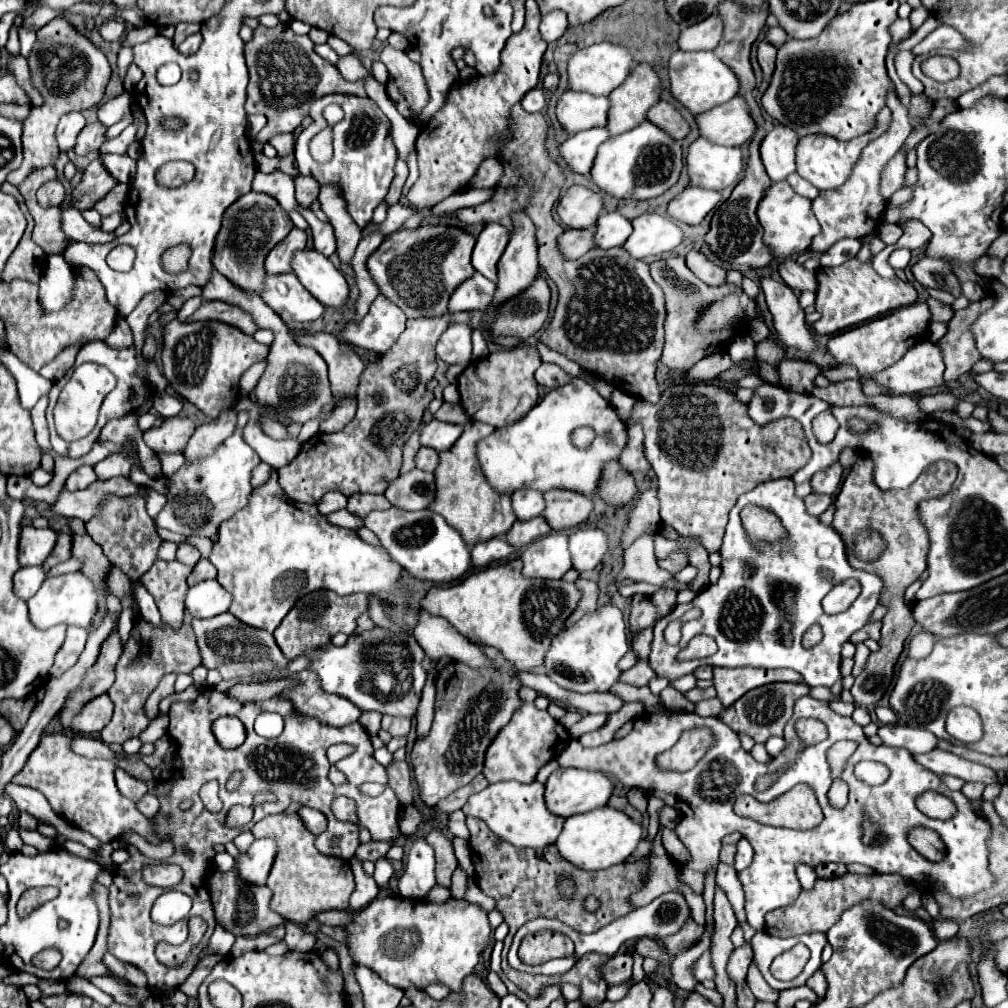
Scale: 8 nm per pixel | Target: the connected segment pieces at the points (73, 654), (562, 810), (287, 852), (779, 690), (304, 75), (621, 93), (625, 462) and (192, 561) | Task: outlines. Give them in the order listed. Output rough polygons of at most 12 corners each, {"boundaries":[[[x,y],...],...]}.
{"boundaries":[[[67,628],[49,674],[61,676],[77,662],[87,642],[87,630]],[[559,768],[545,784],[557,816],[591,812],[613,796],[603,772]],[[295,814],[265,816],[277,838],[271,910],[297,924],[349,910],[349,862],[317,852]],[[765,684],[719,718],[765,744],[783,736],[807,684]],[[289,24],[245,44],[255,140],[293,132],[311,102],[367,96]],[[641,62],[615,92],[613,136],[647,120],[661,100],[661,78]],[[629,428],[619,464],[629,474],[649,474],[643,428]],[[181,542],[177,560],[189,566],[199,562],[201,554],[189,542]]]}

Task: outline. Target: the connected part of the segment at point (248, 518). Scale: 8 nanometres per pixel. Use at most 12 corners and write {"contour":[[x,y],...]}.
{"contour":[[277,472],[209,560],[273,632],[321,588],[413,598],[383,546],[289,500]]}

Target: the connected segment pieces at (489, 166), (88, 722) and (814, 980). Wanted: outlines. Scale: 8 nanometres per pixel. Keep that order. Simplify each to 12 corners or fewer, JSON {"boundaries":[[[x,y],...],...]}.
{"boundaries":[[[497,158],[481,162],[471,188],[495,188],[503,176]],[[107,694],[89,700],[69,728],[97,734],[113,716]],[[823,970],[807,980],[815,994],[825,996],[827,978]]]}

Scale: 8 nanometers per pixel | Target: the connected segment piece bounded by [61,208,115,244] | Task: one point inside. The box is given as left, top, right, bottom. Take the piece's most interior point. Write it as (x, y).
(74, 225)

